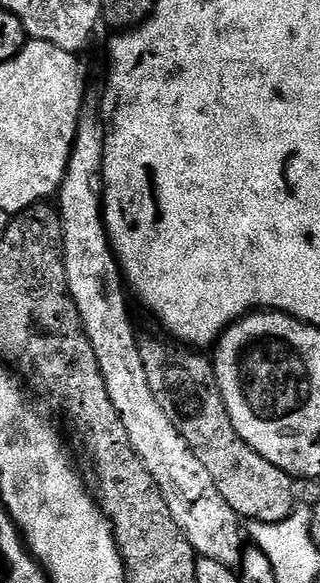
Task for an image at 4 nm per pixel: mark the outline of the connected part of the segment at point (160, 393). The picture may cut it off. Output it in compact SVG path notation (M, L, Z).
M143 338L139 342L138 356L142 359L142 370L156 401L160 401L160 409L168 413L184 441L188 441L196 453L200 465L208 469L212 481L216 481L220 497L224 497L227 505L246 521L279 523L293 515L296 510L295 480L260 457L236 433L222 395L218 392L213 362L197 350L183 349L162 339Z

